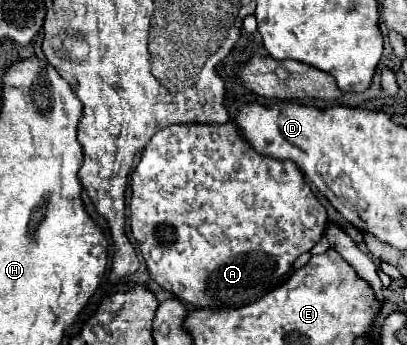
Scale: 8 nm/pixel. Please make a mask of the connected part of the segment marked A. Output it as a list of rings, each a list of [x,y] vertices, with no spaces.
[[[228,121],[230,125],[170,125],[160,129],[150,143],[146,145],[140,163],[132,171],[132,199],[130,199],[130,229],[132,235],[140,247],[140,253],[146,261],[150,277],[170,291],[176,299],[180,299],[186,305],[192,307],[208,307],[208,309],[234,309],[242,305],[250,305],[270,293],[272,289],[280,287],[284,279],[290,275],[294,261],[310,251],[322,237],[326,227],[326,209],[318,203],[312,189],[304,181],[304,175],[290,163],[290,161],[278,161],[270,157],[258,155],[240,135],[236,125]]]

